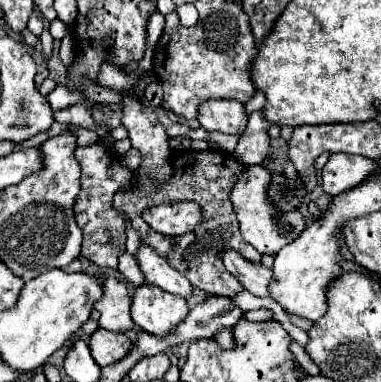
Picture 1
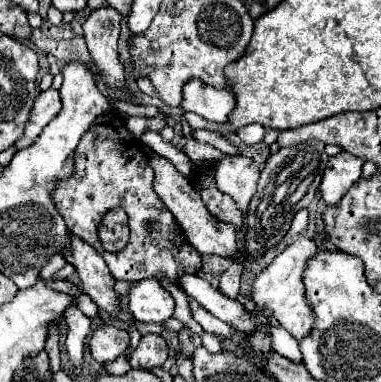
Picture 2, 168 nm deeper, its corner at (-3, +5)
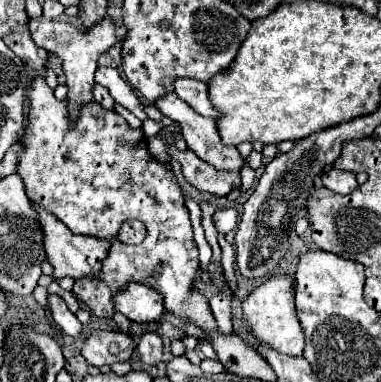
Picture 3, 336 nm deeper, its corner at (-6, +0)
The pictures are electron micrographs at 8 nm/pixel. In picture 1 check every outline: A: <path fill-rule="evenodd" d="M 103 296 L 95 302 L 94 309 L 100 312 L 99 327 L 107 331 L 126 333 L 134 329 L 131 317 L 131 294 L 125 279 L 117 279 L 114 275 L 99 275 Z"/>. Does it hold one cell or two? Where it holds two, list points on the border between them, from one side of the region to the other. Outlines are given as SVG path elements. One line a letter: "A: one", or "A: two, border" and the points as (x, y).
A: one

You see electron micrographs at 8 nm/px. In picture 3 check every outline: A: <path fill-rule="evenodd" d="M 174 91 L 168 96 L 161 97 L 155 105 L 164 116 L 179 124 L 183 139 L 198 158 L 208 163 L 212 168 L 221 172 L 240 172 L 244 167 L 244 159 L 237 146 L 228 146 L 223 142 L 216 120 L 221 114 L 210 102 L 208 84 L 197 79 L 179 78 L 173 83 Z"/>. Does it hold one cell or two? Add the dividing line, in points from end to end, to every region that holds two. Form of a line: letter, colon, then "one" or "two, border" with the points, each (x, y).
A: two, border (173, 92), (202, 116), (208, 116), (215, 120)

